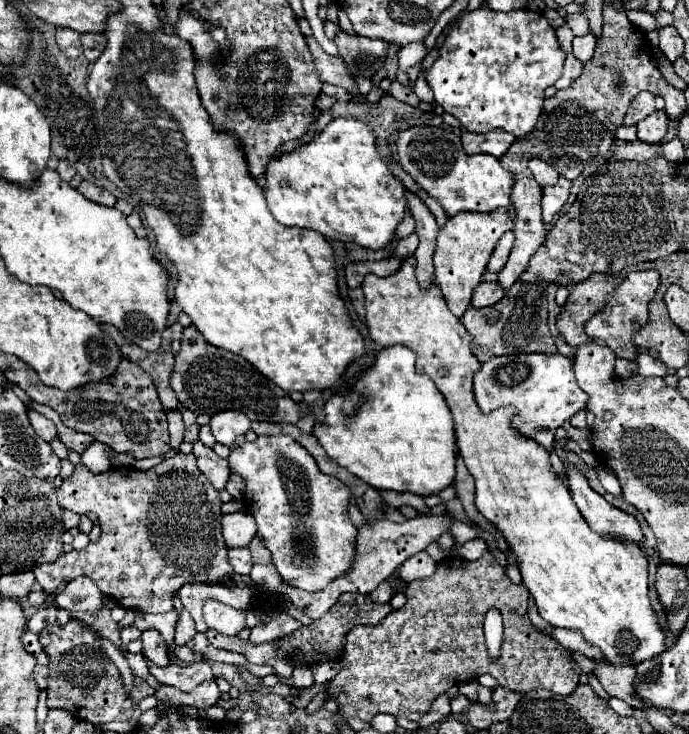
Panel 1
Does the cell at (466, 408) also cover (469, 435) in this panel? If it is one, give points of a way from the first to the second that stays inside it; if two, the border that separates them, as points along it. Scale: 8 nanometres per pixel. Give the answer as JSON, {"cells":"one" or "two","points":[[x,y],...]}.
{"cells":"one","points":[[470,435]]}

